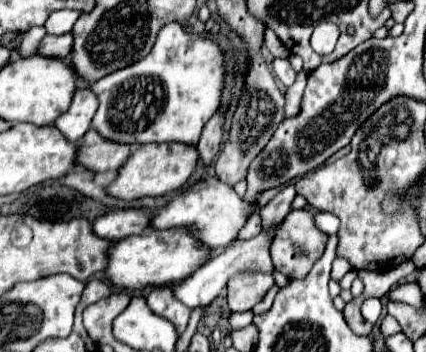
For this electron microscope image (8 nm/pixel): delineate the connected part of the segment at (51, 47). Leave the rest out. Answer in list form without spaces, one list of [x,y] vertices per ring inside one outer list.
[[[70,32],[60,34],[60,36],[46,34],[44,40],[42,40],[42,44],[40,44],[40,48],[38,48],[38,54],[56,56],[56,58],[70,58],[72,46],[74,46],[74,40],[72,40]]]

